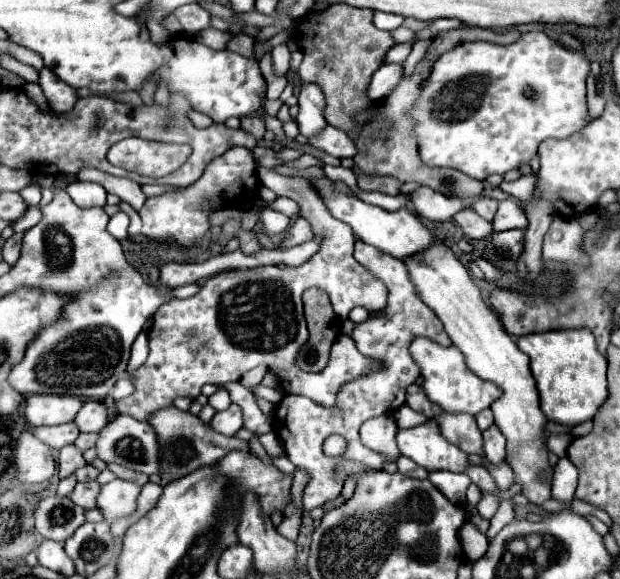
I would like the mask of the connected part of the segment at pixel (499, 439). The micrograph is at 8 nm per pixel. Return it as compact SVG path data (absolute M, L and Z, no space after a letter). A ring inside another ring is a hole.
M491 425L487 431L483 431L483 451L491 463L501 463L505 459L505 445L507 439L497 425Z

